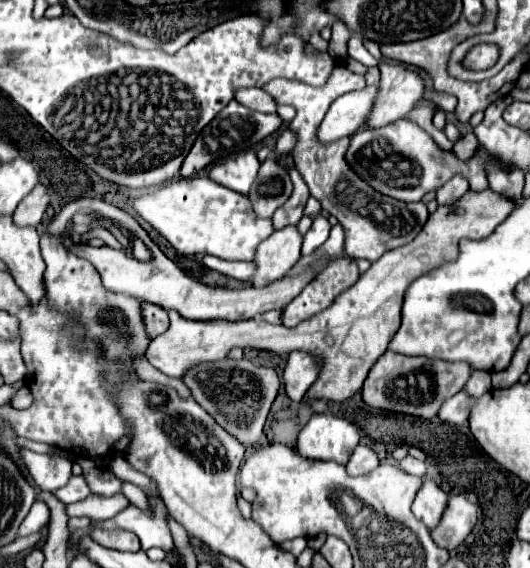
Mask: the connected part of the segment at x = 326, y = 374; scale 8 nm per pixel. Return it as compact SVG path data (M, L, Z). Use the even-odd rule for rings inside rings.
M492 189L482 193L468 191L458 203L438 207L436 213L428 217L422 233L416 235L414 241L384 253L346 293L338 295L328 309L292 329L284 325L270 325L262 319L248 319L238 323L188 321L176 311L168 311L170 329L148 343L146 359L164 375L180 379L186 369L198 363L226 357L234 345L266 349L278 355L300 349L312 353L312 357L320 361L320 377L316 377L314 387L310 387L308 395L304 395L304 403L316 399L342 403L360 391L370 367L388 349L388 343L400 325L400 309L408 285L442 263L456 261L460 239L488 237L498 227L498 223L502 223L512 213L512 209L514 203L494 193Z

